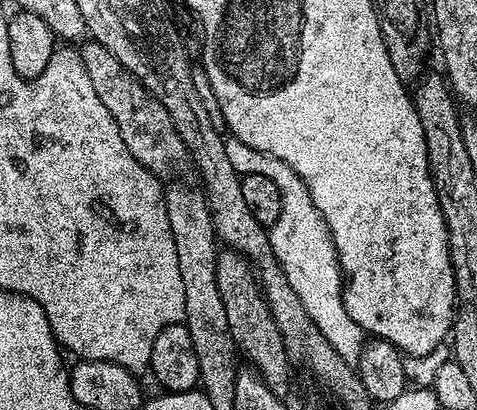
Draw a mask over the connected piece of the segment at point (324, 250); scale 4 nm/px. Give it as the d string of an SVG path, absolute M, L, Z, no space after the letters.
M225 139L225 154L229 154L229 163L233 165L233 170L239 172L240 177L265 174L265 178L273 178L277 190L281 190L281 214L269 230L273 254L281 270L289 278L289 284L301 298L305 312L325 334L325 340L337 350L337 354L345 358L347 364L358 365L359 355L363 352L365 343L365 333L345 310L343 273L339 270L339 255L329 226L321 210L313 206L313 198L305 182L285 162L264 152L253 150L253 146L245 146L245 142L240 140Z

